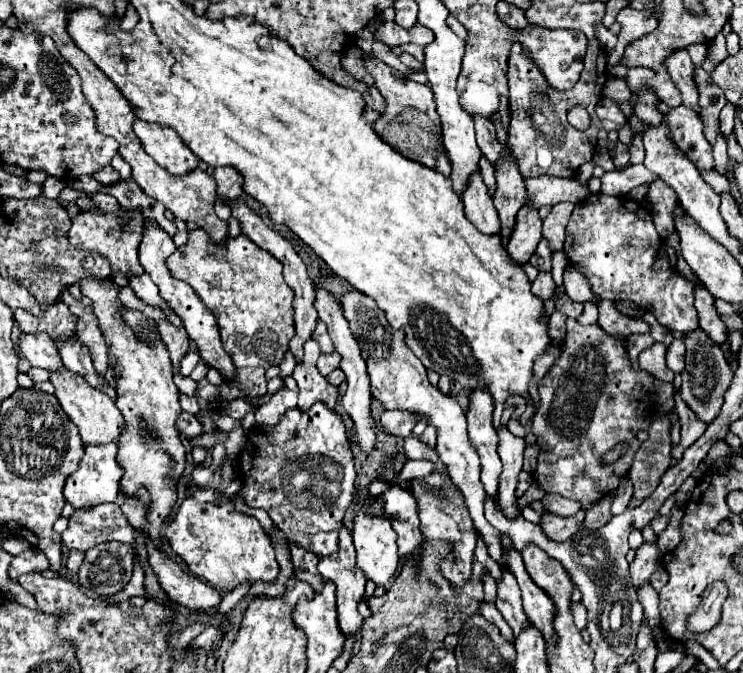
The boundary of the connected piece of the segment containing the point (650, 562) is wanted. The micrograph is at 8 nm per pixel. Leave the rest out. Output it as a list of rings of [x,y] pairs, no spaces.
[[[644,542],[638,550],[636,550],[636,558],[632,560],[630,564],[630,578],[632,578],[632,584],[636,588],[644,586],[646,582],[650,582],[650,576],[658,570],[658,566],[662,564],[660,562],[662,558],[662,552],[656,544],[648,544]]]

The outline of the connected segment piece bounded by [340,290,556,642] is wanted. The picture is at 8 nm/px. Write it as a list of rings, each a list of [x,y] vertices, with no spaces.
[[[350,290],[350,292],[342,294],[340,304],[344,310],[344,318],[350,322],[352,334],[360,344],[362,358],[368,364],[372,396],[376,400],[380,400],[380,404],[386,410],[412,410],[412,412],[424,416],[426,422],[436,428],[436,452],[438,452],[440,460],[446,464],[448,474],[454,480],[454,484],[462,490],[466,506],[474,520],[476,532],[484,538],[484,542],[488,546],[488,554],[496,562],[506,564],[512,570],[512,574],[516,576],[518,586],[522,590],[524,612],[526,612],[528,620],[536,628],[542,630],[546,642],[552,642],[552,638],[556,638],[556,630],[552,630],[552,618],[556,618],[556,614],[554,614],[556,606],[552,606],[552,598],[548,598],[548,594],[544,594],[544,590],[540,590],[540,586],[536,586],[536,582],[532,582],[532,578],[528,578],[528,572],[524,570],[524,562],[516,548],[510,548],[508,554],[504,554],[502,544],[500,544],[500,532],[494,526],[490,526],[488,520],[484,518],[484,496],[486,494],[484,494],[484,486],[480,482],[482,466],[480,466],[480,458],[478,458],[476,450],[472,450],[472,446],[468,442],[464,410],[452,396],[444,394],[440,388],[430,384],[424,364],[412,354],[412,350],[408,350],[408,346],[404,346],[404,330],[392,330],[392,326],[388,326],[388,320],[384,318],[384,312],[376,306],[376,302],[370,296],[366,296],[358,290]]]

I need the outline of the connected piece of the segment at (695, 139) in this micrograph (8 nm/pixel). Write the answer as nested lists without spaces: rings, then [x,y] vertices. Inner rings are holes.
[[[680,104],[666,114],[666,122],[672,128],[674,142],[690,156],[700,172],[714,170],[712,146],[702,134],[702,120],[696,110]]]

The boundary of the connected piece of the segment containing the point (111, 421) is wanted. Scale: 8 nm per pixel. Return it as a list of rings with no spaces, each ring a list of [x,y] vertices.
[[[60,370],[60,372],[50,372],[50,382],[56,388],[54,394],[56,394],[60,406],[64,408],[68,418],[78,426],[80,438],[82,438],[84,444],[114,442],[122,434],[122,430],[124,430],[124,416],[120,414],[116,404],[102,390],[90,386],[84,380],[84,376],[74,374],[70,370]]]

